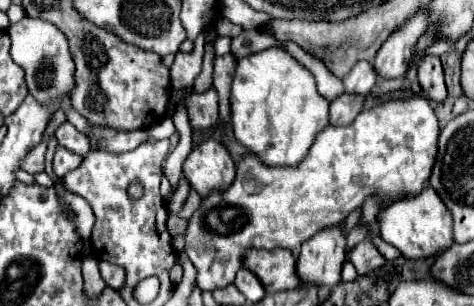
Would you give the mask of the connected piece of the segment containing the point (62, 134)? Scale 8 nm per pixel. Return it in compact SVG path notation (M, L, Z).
M62 123L58 129L56 129L56 138L58 143L64 143L70 151L76 151L78 155L88 155L88 139L84 133L80 133L74 125L70 123Z

